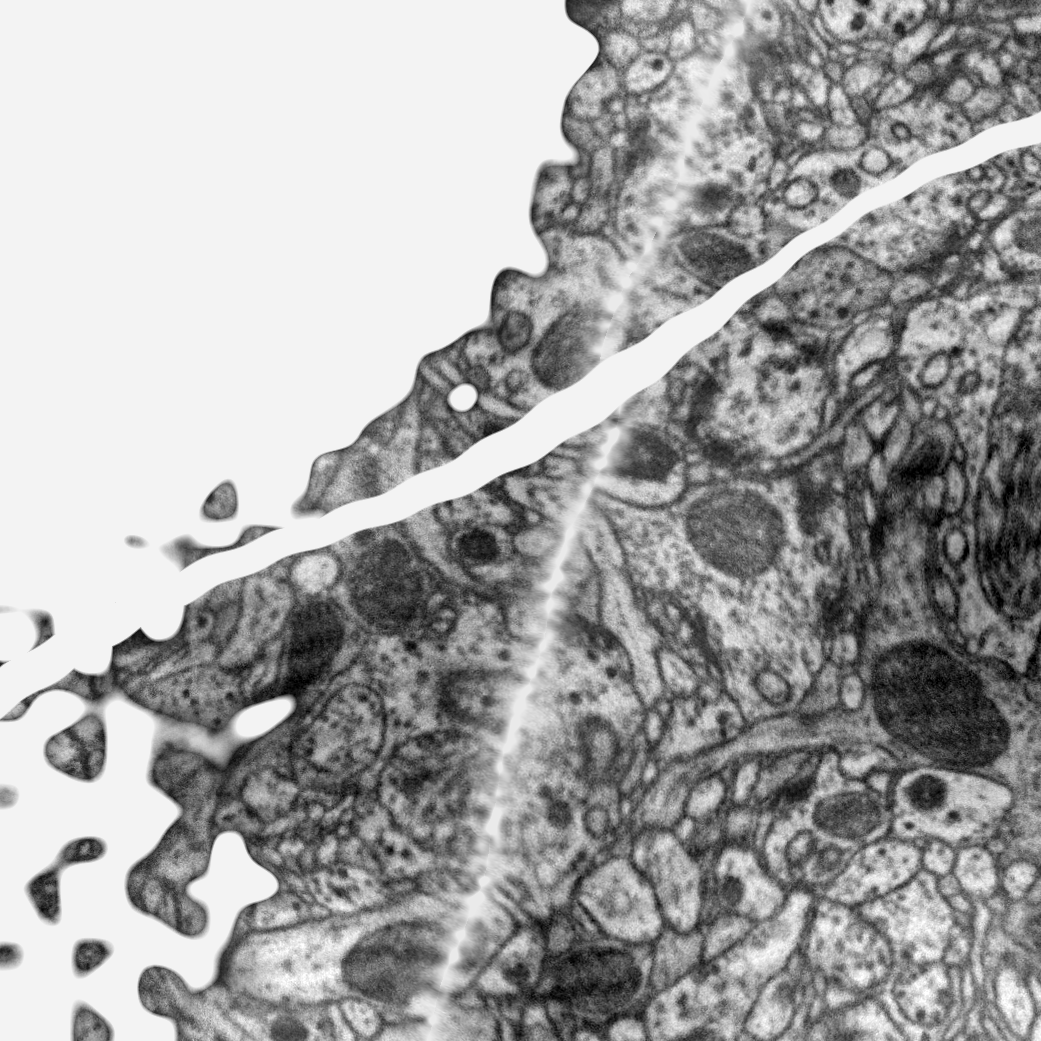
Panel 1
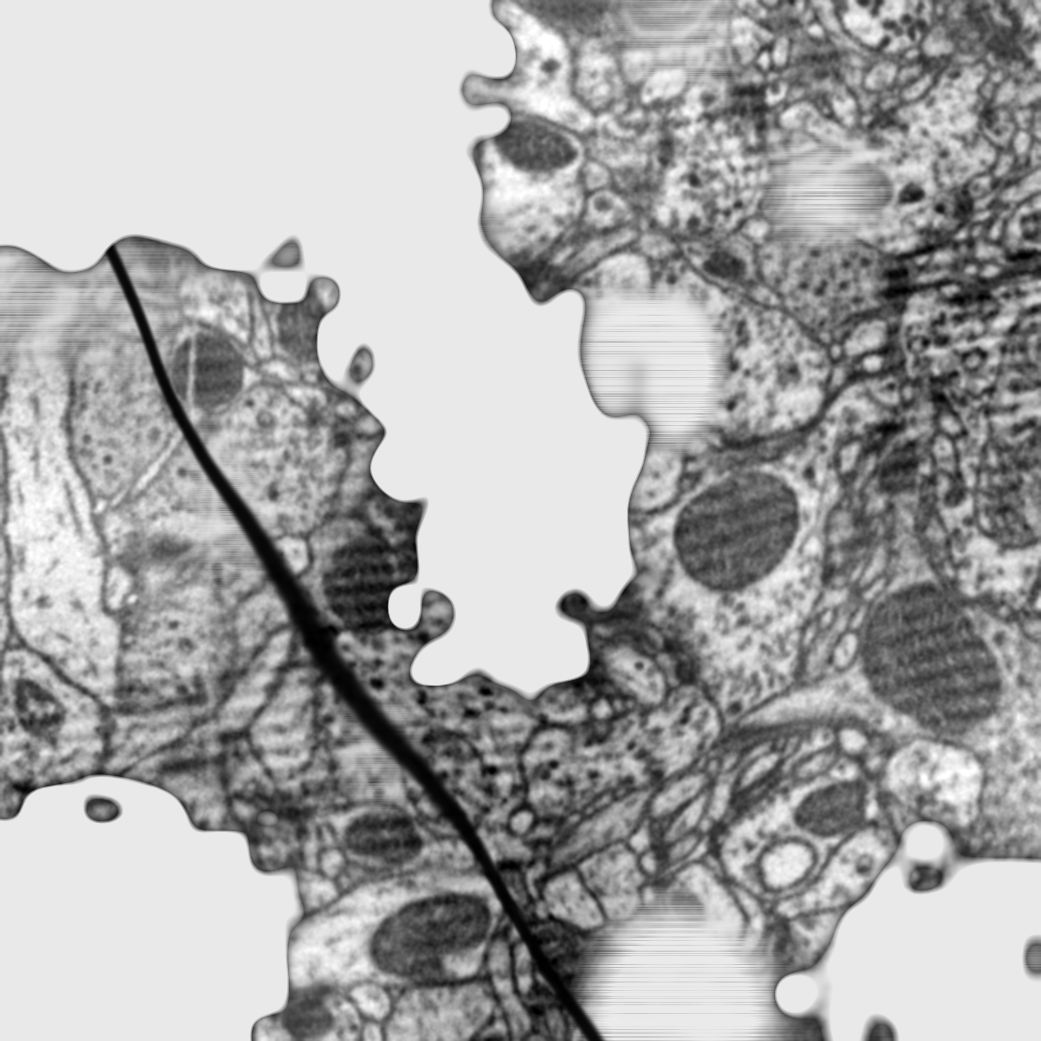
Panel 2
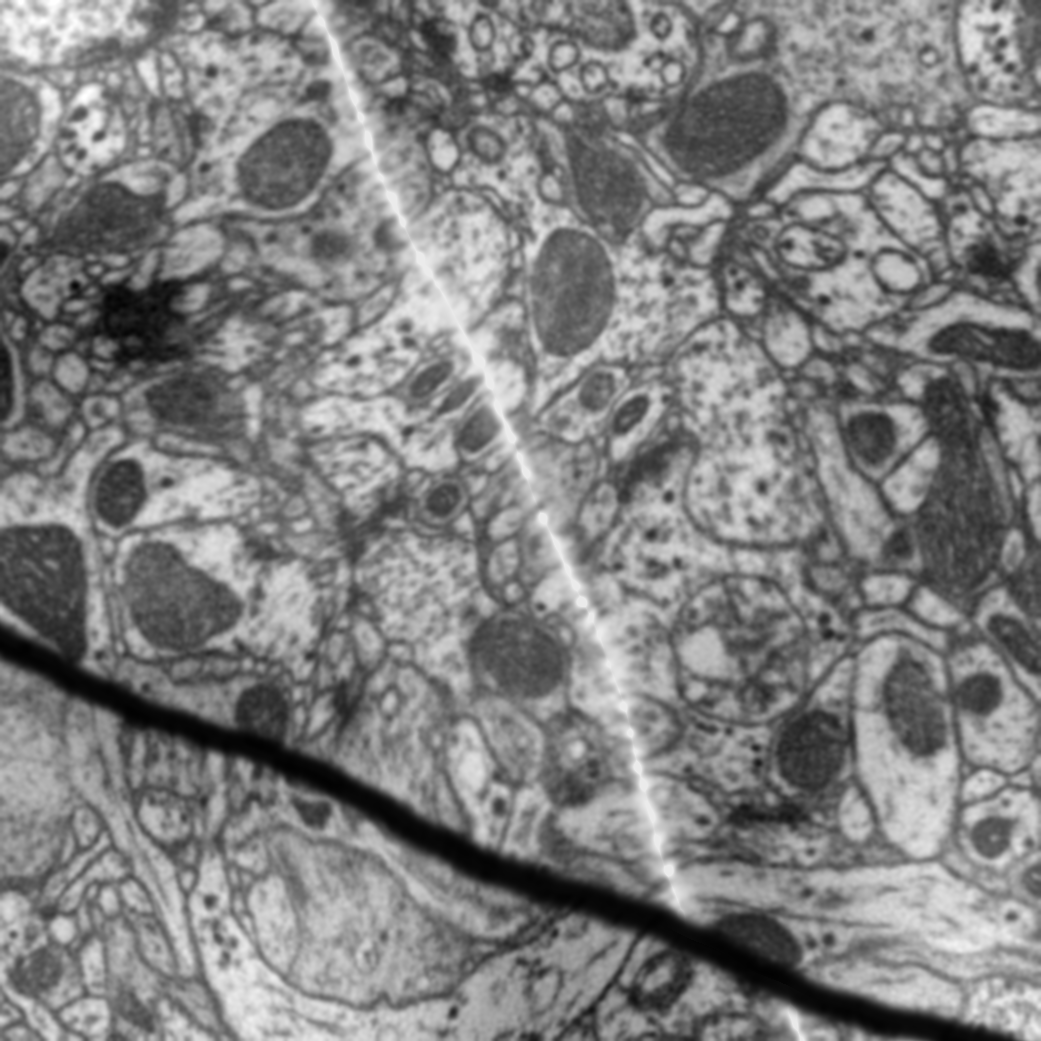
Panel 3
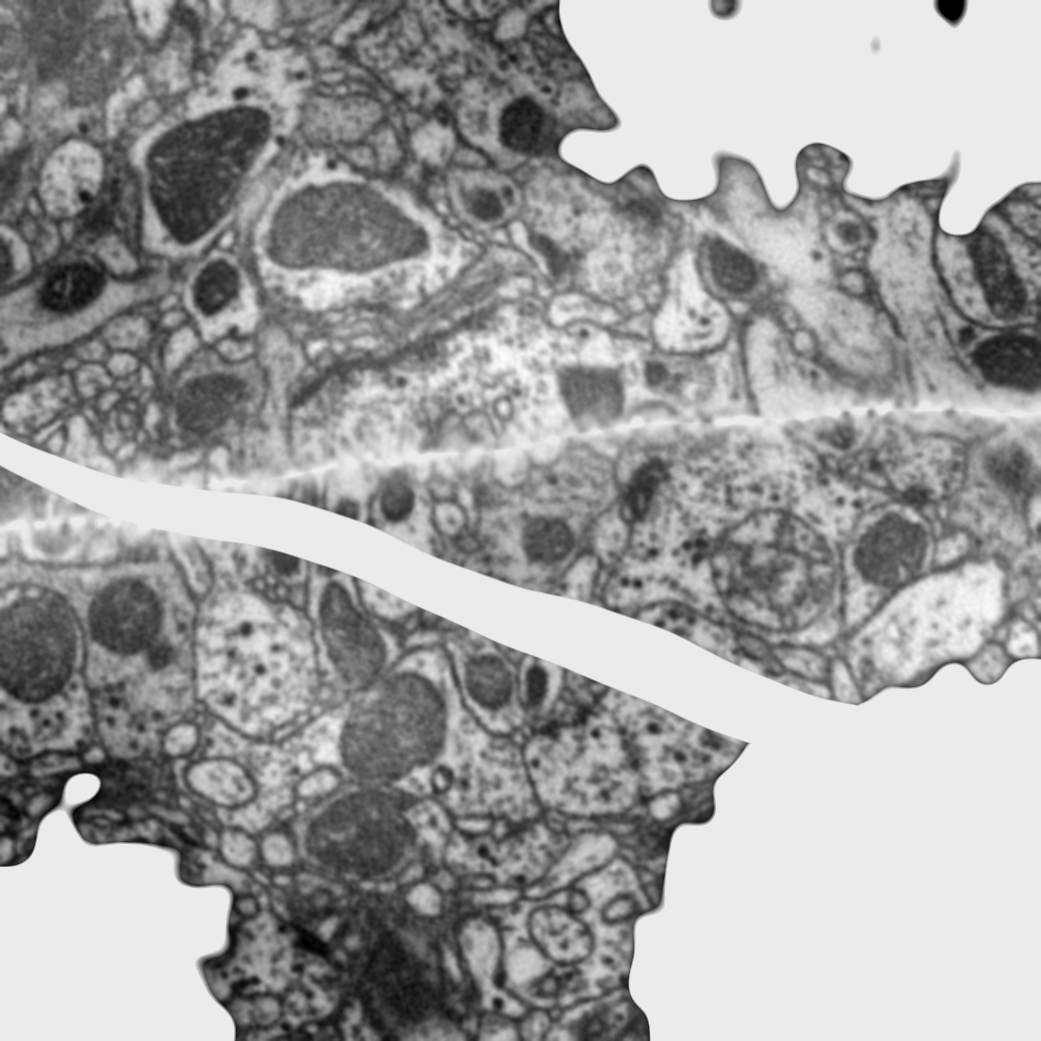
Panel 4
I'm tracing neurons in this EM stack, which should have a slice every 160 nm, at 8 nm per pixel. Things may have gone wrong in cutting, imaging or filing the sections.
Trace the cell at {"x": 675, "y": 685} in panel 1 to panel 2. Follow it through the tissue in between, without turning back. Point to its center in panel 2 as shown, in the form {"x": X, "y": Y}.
{"x": 639, "y": 678}

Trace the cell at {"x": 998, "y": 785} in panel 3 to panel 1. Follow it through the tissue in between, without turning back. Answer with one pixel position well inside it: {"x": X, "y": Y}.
{"x": 367, "y": 1022}

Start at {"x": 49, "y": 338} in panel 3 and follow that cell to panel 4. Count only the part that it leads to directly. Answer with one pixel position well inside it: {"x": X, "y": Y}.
{"x": 89, "y": 381}

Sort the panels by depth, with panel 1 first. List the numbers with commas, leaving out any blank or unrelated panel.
1, 2, 3, 4

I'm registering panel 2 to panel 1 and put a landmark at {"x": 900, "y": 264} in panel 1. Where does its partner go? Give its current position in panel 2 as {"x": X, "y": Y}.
{"x": 896, "y": 256}

